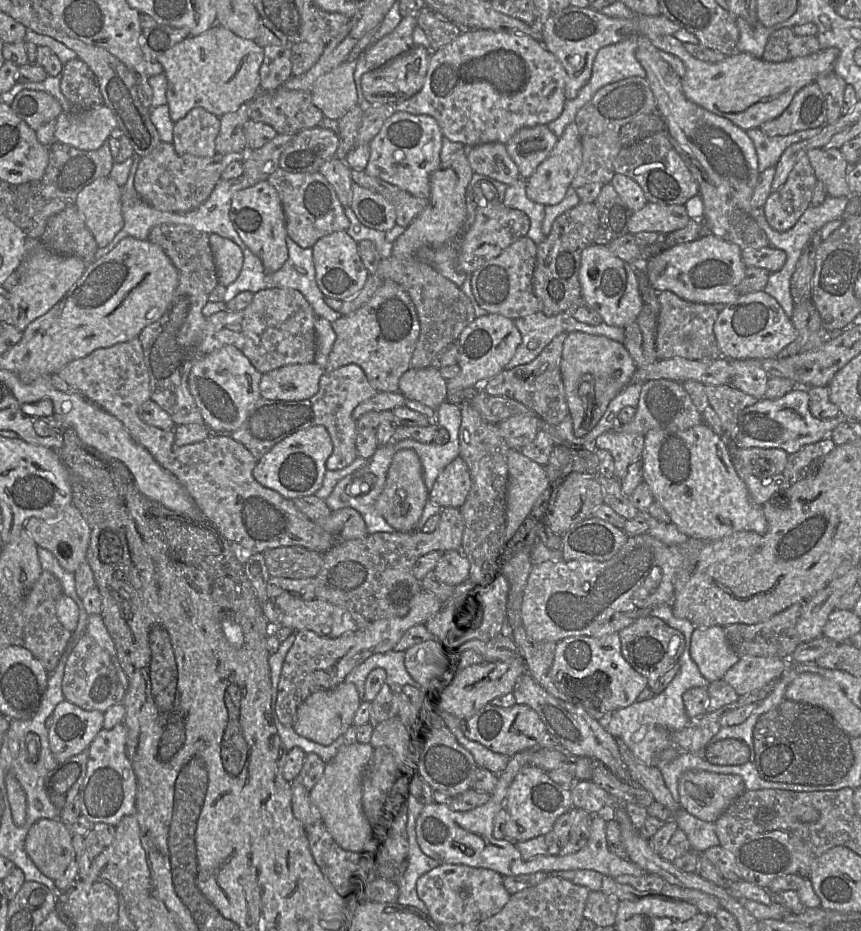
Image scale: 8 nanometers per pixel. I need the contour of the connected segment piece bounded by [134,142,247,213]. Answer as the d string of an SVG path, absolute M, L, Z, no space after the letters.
M161 142L149 155L142 157L134 176L134 187L140 198L162 212L185 213L197 209L211 195L223 171L233 161L244 161L247 151L213 157L178 154L173 143Z

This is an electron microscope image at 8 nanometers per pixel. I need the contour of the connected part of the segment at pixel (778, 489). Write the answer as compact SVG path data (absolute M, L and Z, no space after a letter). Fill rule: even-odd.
M734 460L733 465L740 479L746 484L754 503L763 506L767 501L785 491L791 482L783 473L774 475L772 479L762 480L750 474L739 460Z

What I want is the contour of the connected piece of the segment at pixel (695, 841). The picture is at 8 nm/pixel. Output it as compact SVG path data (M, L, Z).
M682 808L673 815L673 820L678 829L686 834L689 850L702 854L705 850L720 845L714 823L702 821Z

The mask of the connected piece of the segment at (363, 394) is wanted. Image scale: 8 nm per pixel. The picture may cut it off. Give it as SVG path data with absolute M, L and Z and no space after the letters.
M348 364L325 372L320 378L317 393L309 399L285 401L268 400L260 397L249 410L243 424L229 435L244 445L258 461L274 445L293 433L312 426L323 425L328 430L333 444L333 451L327 459L326 467L328 470L340 470L350 465L358 456L356 449L356 420L352 416L353 410L360 403L372 398L376 393L378 391L370 385L363 369L356 364Z

